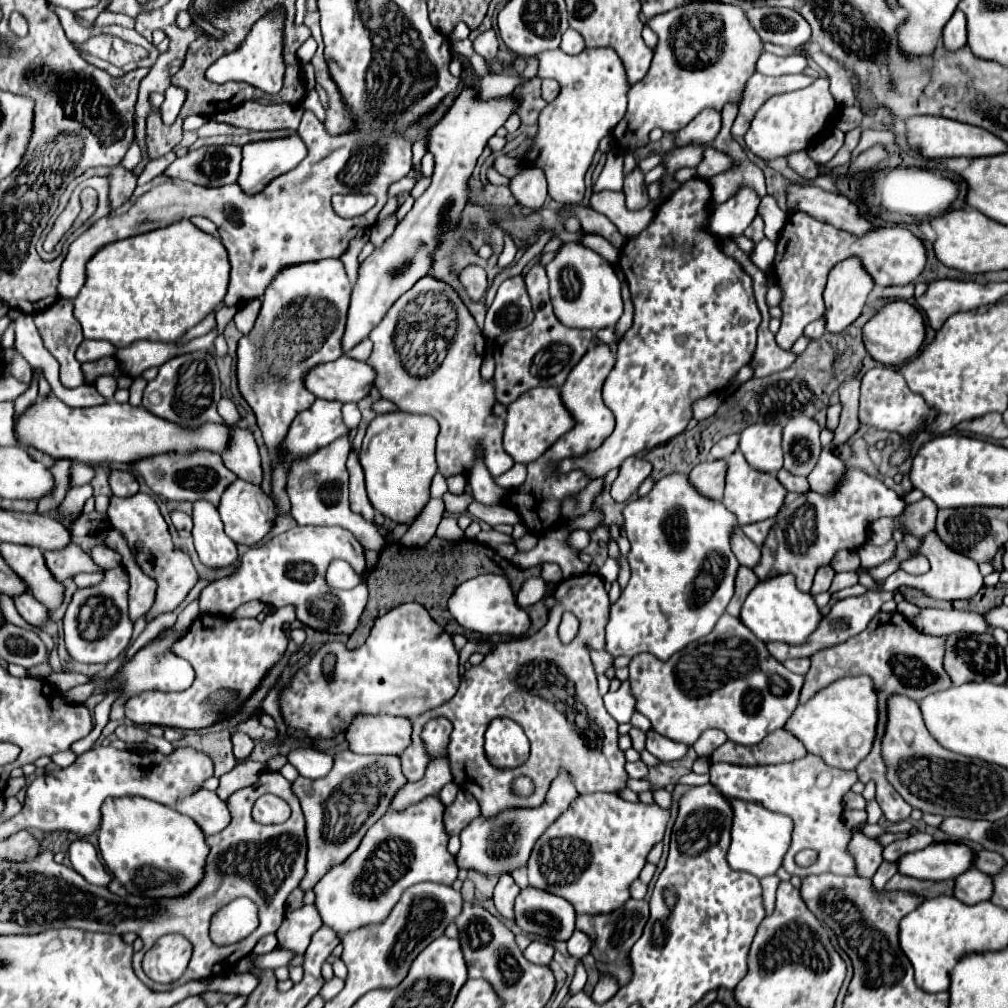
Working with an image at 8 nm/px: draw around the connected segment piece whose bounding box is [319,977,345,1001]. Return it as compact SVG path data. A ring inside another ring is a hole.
M333 977L333 979L327 979L325 983L323 983L325 987L319 991L319 995L325 999L325 1001L331 1001L341 989L343 989L343 979L337 979L337 977Z

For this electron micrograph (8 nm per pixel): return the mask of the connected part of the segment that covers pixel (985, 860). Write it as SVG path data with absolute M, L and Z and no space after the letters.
M979 849L979 851L975 851L975 863L973 865L979 871L987 873L987 875L995 875L1005 865L1005 861L1003 861L1003 857L999 853L991 853L987 849Z

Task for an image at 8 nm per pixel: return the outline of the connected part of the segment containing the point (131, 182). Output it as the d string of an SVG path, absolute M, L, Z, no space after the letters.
M99 167L95 175L103 175L109 179L109 205L111 209L121 207L125 201L129 201L131 193L137 185L137 175L131 173L125 167Z

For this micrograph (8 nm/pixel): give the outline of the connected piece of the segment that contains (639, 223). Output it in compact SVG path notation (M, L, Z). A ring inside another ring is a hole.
M601 191L591 195L591 207L599 213L603 213L623 237L633 237L635 233L641 233L653 219L653 213L661 205L661 199L651 201L641 211L629 211L625 207L625 197L621 191Z

